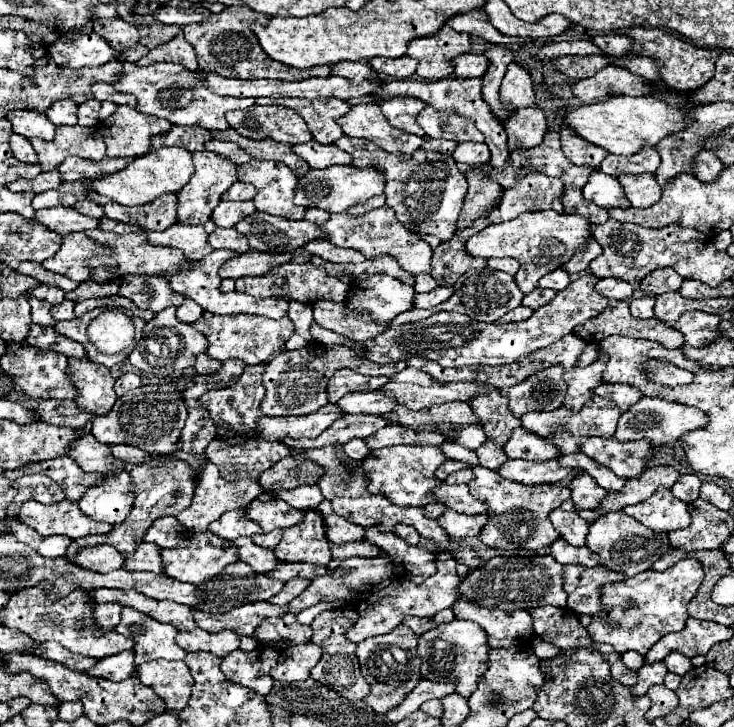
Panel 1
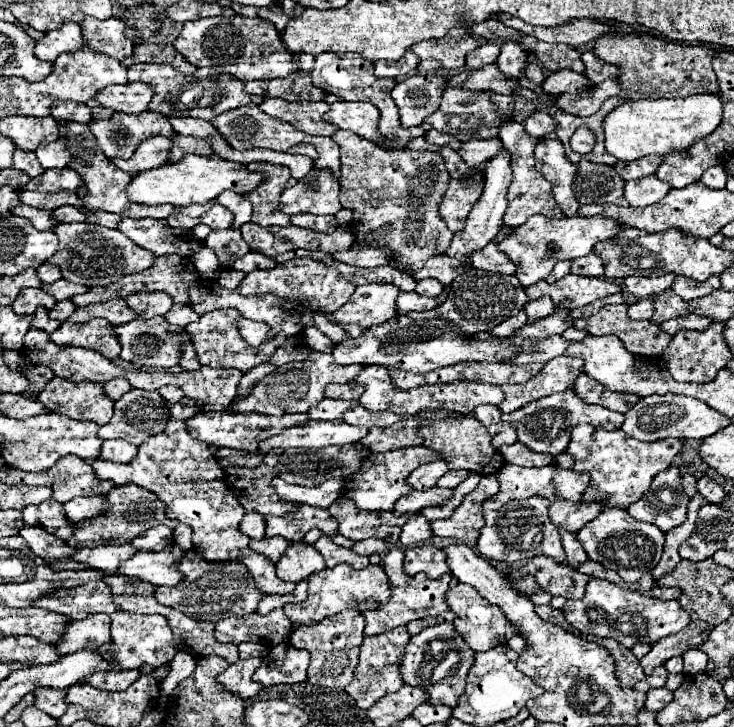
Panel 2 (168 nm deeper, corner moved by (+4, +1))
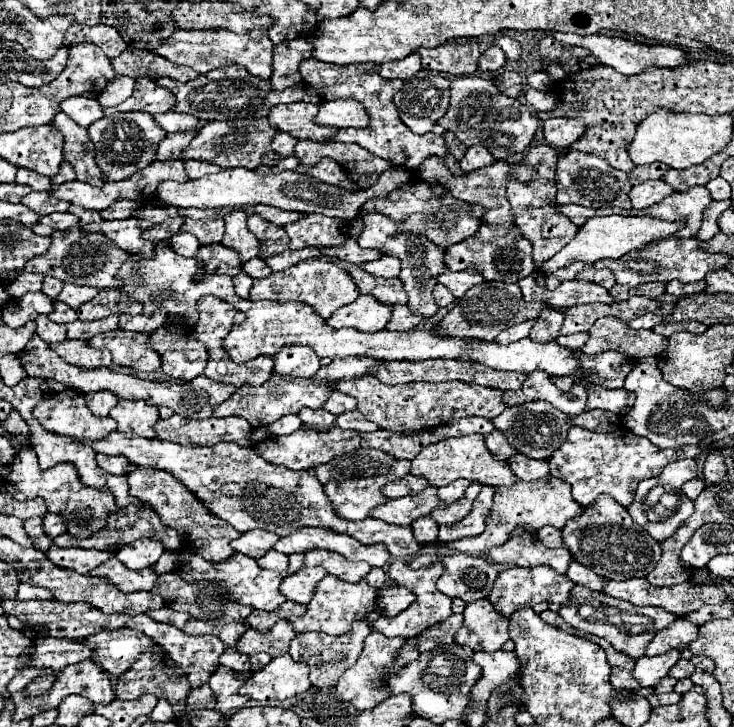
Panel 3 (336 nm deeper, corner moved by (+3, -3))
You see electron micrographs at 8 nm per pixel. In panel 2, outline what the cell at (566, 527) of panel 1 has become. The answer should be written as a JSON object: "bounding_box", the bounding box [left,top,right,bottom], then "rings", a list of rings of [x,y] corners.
{"bounding_box":[560,529,588,569],"rings":[[[560,529],[560,535],[562,535],[564,551],[566,551],[566,565],[570,565],[570,567],[576,569],[576,567],[580,567],[580,563],[588,561],[588,555],[582,549],[582,545],[578,543],[578,539],[576,539],[574,533],[568,533],[568,531]]]}

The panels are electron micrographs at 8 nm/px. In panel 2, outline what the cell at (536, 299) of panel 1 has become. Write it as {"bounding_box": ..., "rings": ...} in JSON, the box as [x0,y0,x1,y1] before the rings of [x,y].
{"bounding_box":[524,297,556,323],"rings":[[[540,297],[540,299],[536,299],[536,301],[530,301],[530,303],[524,307],[524,311],[526,311],[526,315],[528,315],[528,321],[532,323],[532,321],[536,321],[536,319],[542,319],[542,317],[552,315],[556,309],[554,309],[552,299]]]}

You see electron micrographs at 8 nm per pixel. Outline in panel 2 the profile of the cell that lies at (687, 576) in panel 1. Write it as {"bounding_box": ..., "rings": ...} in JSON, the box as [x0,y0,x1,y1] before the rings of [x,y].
{"bounding_box":[562,575,690,647],"rings":[[[644,575],[640,581],[640,591],[624,591],[622,587],[616,587],[614,583],[608,583],[604,579],[590,579],[586,585],[586,593],[582,599],[568,599],[562,613],[566,621],[578,629],[582,635],[598,635],[598,637],[612,637],[624,647],[632,647],[634,643],[650,643],[674,635],[676,631],[682,631],[690,617],[686,611],[682,611],[680,603],[674,601],[660,601],[642,595],[644,589],[652,589],[656,581],[652,575]]]}

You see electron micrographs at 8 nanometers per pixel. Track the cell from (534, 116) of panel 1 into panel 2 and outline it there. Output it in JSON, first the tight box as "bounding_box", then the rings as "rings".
{"bounding_box":[524,111,556,139],"rings":[[[536,111],[532,117],[528,117],[528,119],[524,121],[524,127],[526,127],[526,131],[528,131],[530,135],[542,139],[542,137],[548,137],[550,133],[556,131],[556,121],[554,121],[548,113]]]}

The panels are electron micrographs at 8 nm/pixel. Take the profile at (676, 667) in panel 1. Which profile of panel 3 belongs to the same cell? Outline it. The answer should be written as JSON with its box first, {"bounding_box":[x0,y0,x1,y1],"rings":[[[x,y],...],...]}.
{"bounding_box":[669,659,693,679],"rings":[[[679,659],[679,663],[671,667],[669,677],[673,677],[673,679],[685,679],[685,677],[689,677],[691,673],[693,673],[693,665],[691,665],[691,661],[687,661],[687,659]]]}

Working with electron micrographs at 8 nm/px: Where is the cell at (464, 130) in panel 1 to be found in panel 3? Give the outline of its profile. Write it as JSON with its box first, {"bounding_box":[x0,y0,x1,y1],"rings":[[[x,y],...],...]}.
{"bounding_box":[439,77,539,159],"rings":[[[459,77],[451,81],[451,103],[439,125],[457,135],[457,139],[471,147],[483,145],[495,159],[505,159],[515,153],[523,153],[539,127],[537,119],[519,101],[503,95],[493,81],[481,77]]]}

